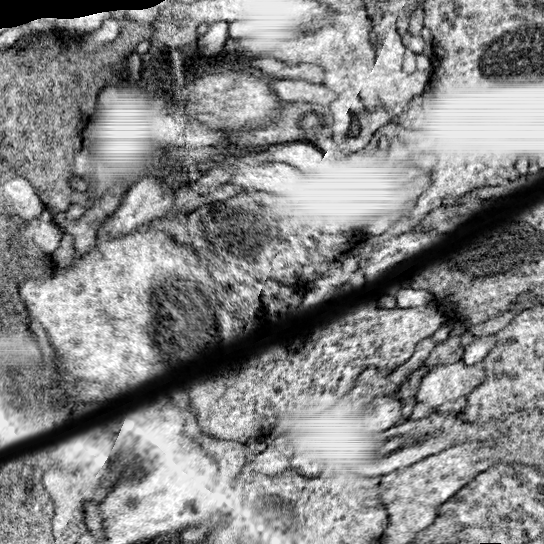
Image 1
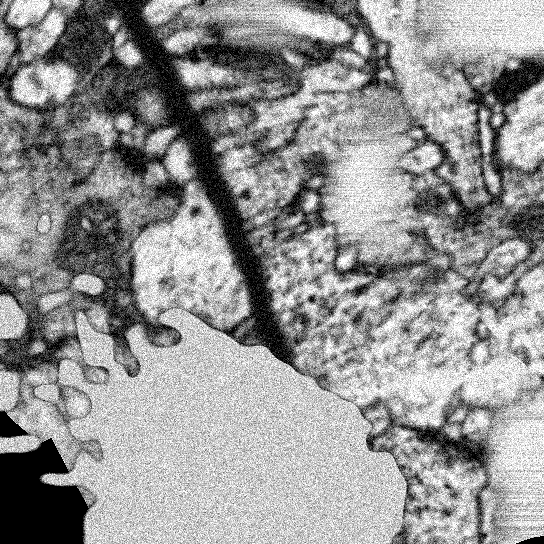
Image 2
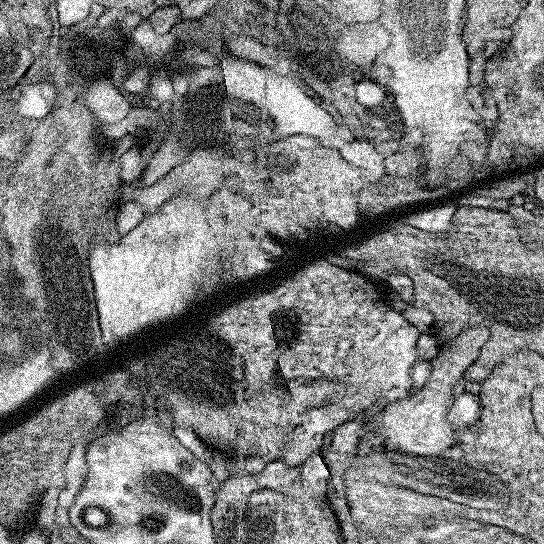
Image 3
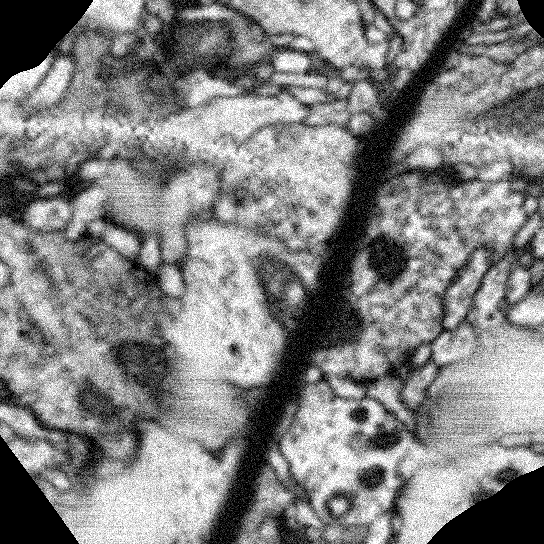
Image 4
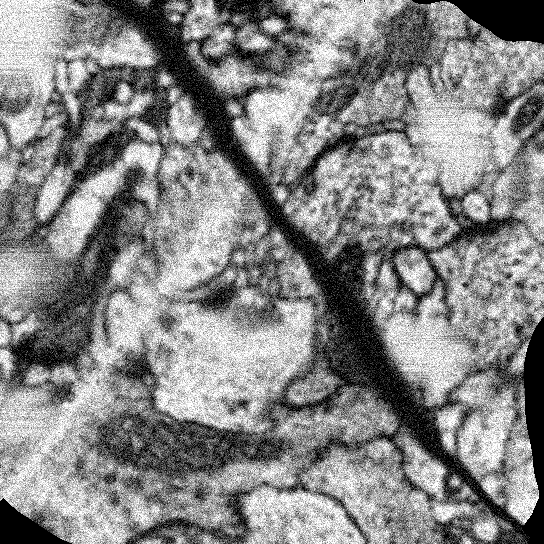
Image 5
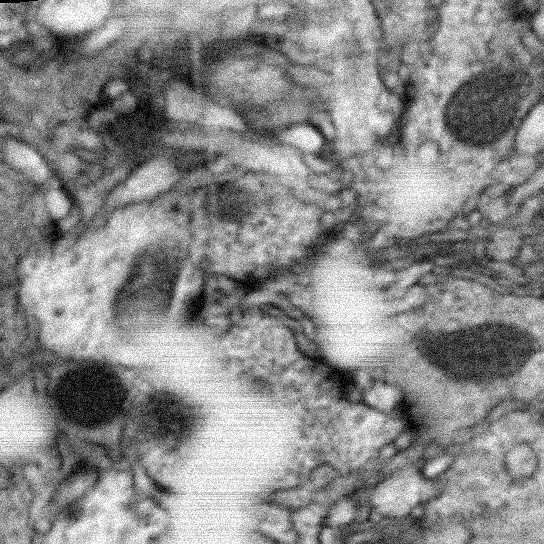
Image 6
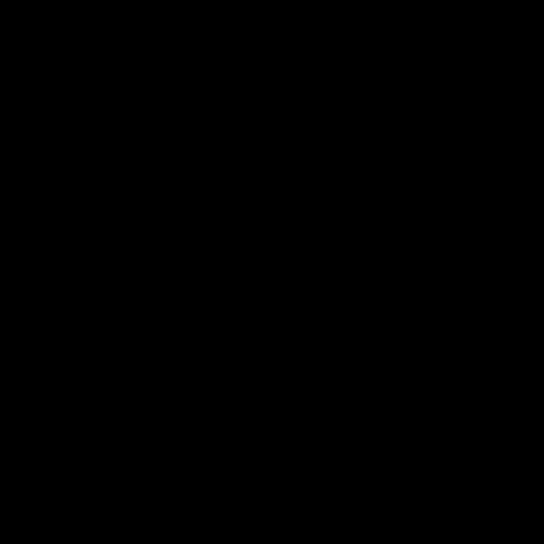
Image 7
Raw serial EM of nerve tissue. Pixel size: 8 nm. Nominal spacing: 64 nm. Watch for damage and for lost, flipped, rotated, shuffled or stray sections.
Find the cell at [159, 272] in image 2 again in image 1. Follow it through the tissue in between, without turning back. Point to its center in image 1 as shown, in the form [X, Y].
[145, 322]

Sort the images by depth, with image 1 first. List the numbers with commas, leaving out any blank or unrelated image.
1, 6, 4, 3, 5, 2

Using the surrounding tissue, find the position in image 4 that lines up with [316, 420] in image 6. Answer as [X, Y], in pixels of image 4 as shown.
[442, 216]

